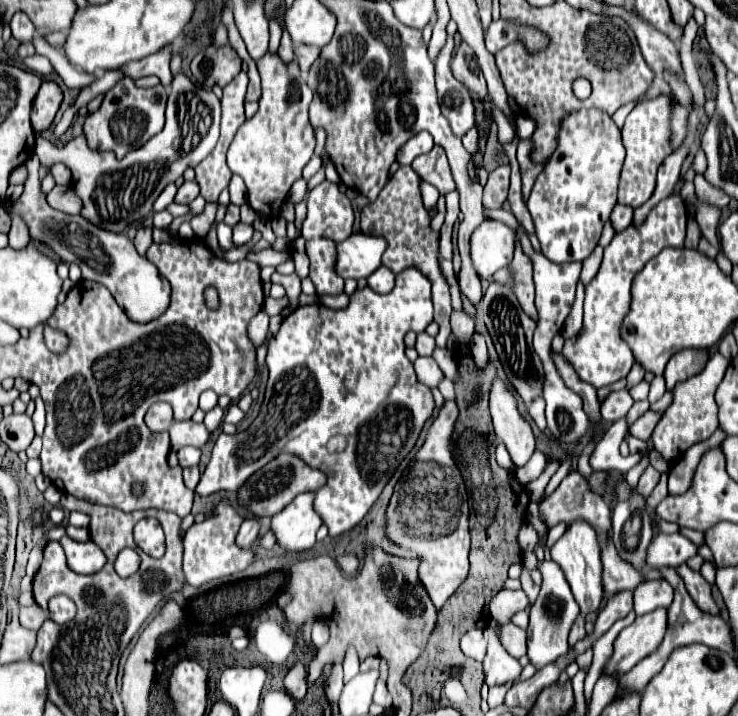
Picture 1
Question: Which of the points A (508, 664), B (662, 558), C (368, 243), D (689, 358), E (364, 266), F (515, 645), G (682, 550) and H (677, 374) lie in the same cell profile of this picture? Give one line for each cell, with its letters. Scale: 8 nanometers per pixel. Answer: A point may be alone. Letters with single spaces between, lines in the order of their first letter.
A
B G
C E
D H
F

